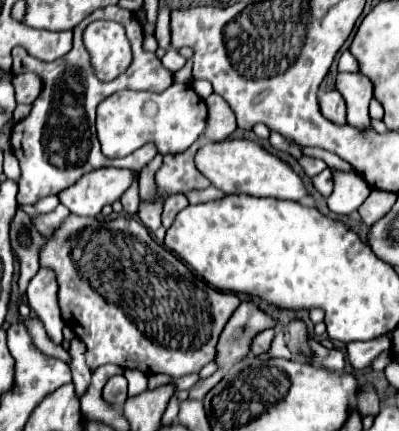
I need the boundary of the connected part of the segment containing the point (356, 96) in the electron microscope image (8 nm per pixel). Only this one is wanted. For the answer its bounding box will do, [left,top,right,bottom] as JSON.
[337,72,373,132]

